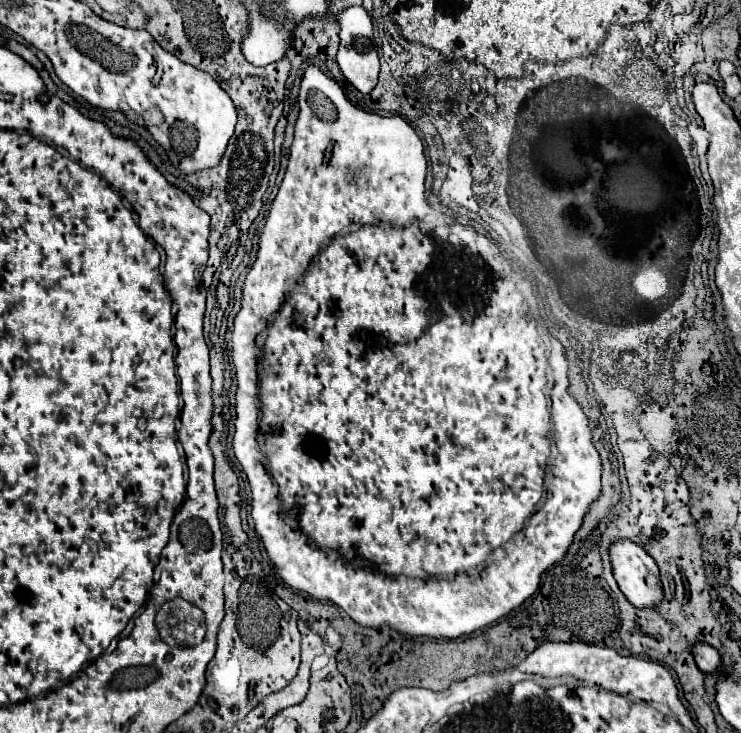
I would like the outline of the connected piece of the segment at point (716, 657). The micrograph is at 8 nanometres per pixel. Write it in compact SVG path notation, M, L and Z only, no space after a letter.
M706 643L694 645L694 659L696 659L698 667L702 669L702 673L706 673L706 675L718 675L722 669L720 653Z

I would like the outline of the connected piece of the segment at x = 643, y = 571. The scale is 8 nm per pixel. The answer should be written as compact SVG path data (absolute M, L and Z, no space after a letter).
M618 541L610 547L614 577L626 599L638 609L662 603L662 585L654 559L632 541Z

